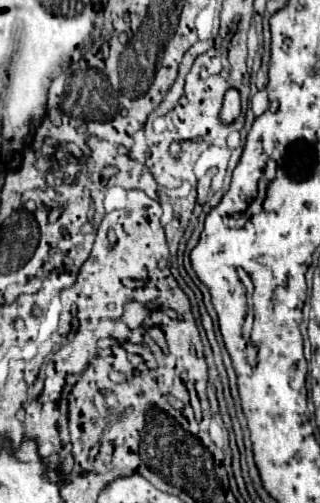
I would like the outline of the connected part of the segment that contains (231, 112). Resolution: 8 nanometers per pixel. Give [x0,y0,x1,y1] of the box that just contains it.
[221,87,241,123]

